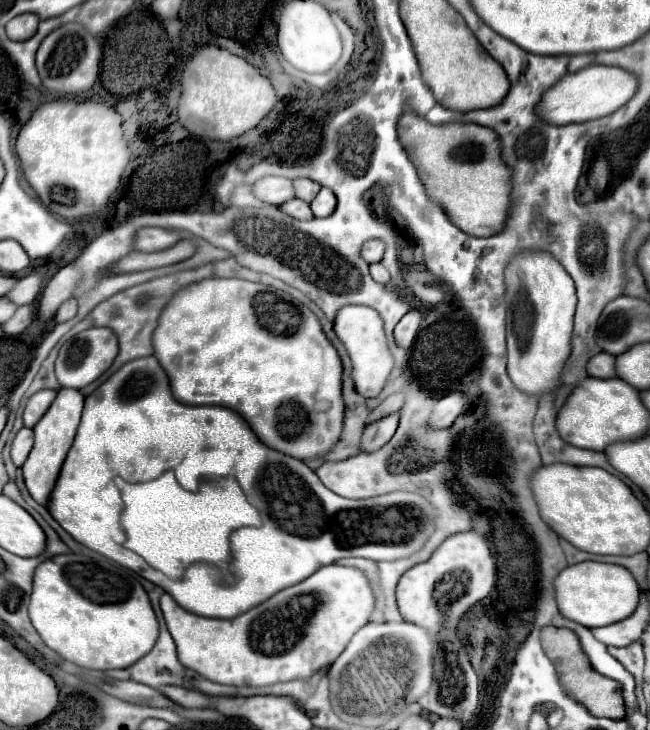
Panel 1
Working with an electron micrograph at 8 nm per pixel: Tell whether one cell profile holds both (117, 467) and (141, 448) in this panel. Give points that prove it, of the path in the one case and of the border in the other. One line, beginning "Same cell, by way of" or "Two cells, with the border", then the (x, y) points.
Same cell, by way of (125, 451)

